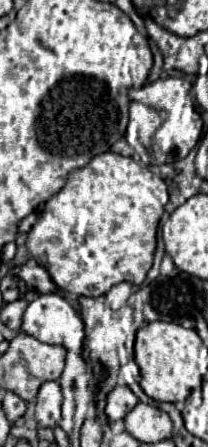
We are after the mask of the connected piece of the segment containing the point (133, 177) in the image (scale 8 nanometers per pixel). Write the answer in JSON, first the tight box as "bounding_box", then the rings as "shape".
{"bounding_box":[28,152,168,296],"shape":[[[116,152],[98,154],[84,168],[74,170],[68,176],[64,188],[44,204],[44,210],[28,232],[28,252],[50,272],[58,288],[76,296],[102,296],[110,290],[110,286],[122,280],[140,286],[152,266],[156,230],[166,202],[168,188],[160,176],[136,164],[132,158],[120,156]]]}

